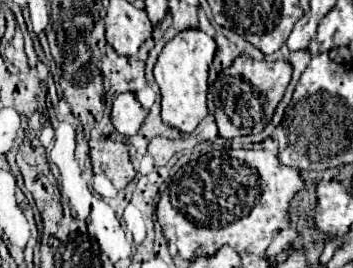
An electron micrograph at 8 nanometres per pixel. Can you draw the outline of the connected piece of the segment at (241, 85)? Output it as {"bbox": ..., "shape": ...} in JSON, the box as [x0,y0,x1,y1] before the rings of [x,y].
{"bbox":[215,57,293,139],"shape":[[[237,57],[235,63],[221,71],[215,85],[215,121],[219,127],[219,135],[225,139],[233,139],[237,135],[251,135],[263,131],[263,127],[271,121],[277,103],[281,101],[287,83],[291,81],[293,67],[287,61],[253,61],[251,57]]]}

